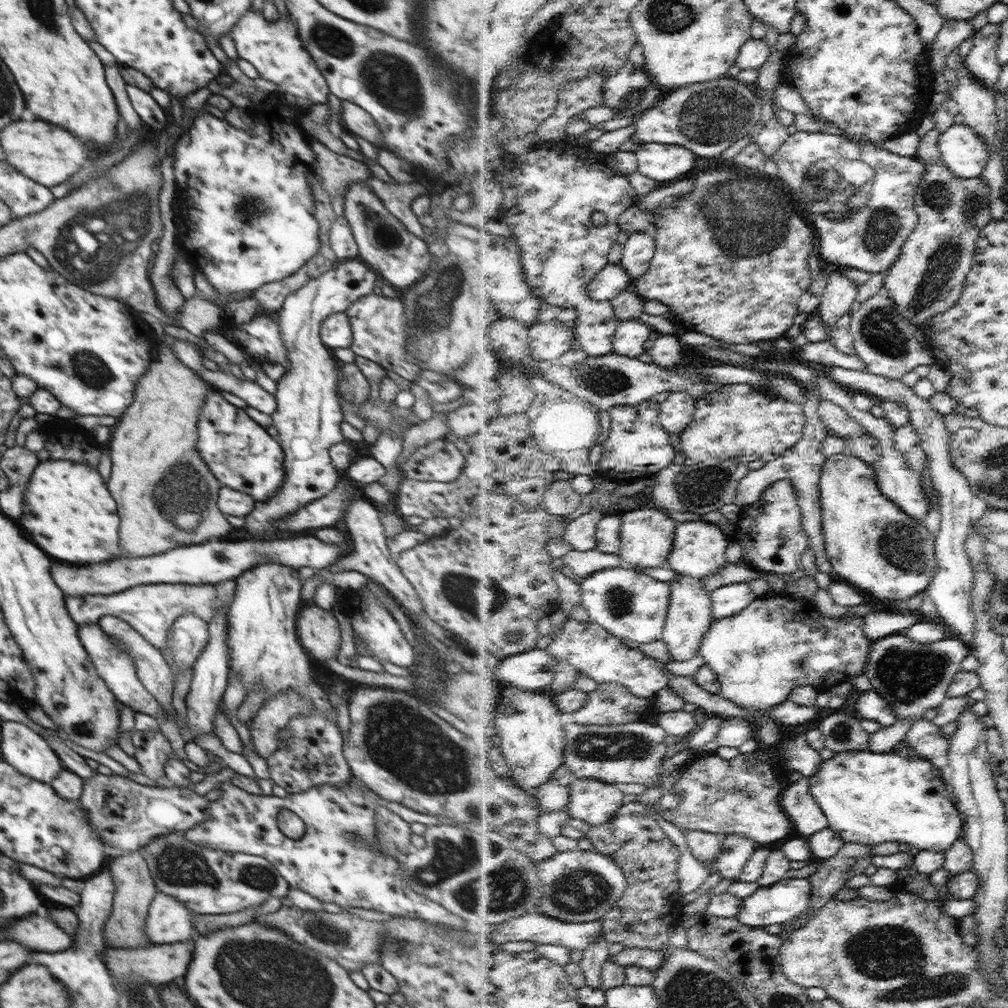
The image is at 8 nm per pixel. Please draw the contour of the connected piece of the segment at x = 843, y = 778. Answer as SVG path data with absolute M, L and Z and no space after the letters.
M872 749L837 753L835 757L828 759L822 765L822 769L809 780L814 796L818 798L818 802L828 815L830 827L844 837L846 842L872 843L878 846L884 842L897 841L916 846L920 850L946 852L964 836L965 818L956 800L949 793L944 772L922 756L908 757L896 754L895 751L877 753Z

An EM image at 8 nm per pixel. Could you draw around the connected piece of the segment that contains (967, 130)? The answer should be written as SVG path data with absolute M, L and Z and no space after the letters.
M954 123L941 133L937 147L941 161L960 178L980 177L989 161L986 140L964 123Z

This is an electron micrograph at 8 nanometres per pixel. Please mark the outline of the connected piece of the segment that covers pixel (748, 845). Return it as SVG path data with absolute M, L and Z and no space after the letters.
M742 834L720 835L724 840L724 851L718 855L714 867L723 878L738 880L752 860L753 854L762 848L756 839Z

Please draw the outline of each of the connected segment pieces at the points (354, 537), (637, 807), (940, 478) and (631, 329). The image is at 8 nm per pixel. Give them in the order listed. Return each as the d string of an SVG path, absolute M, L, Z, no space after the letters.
M362 498L355 499L345 513L346 525L350 533L351 550L345 557L342 557L338 562L328 566L327 569L332 574L338 572L346 572L347 570L356 570L361 572L369 579L378 582L399 604L406 608L407 612L414 614L422 614L427 616L422 609L422 601L418 597L418 593L412 588L404 573L397 566L394 557L389 551L387 538L384 533L384 528L381 524L380 512L375 506L364 501Z
M627 801L612 821L608 821L604 825L592 826L590 838L596 851L610 855L622 865L626 877L630 881L630 888L625 897L602 920L608 942L611 944L620 942L627 948L633 949L650 948L664 951L671 944L673 927L676 924L686 922L687 917L683 914L683 911L688 904L684 901L680 884L680 856L682 856L680 848L664 832L662 824L658 822L658 818L654 816L654 813L648 807L649 805L642 802Z
M832 365L829 377L843 388L851 390L864 390L876 395L881 400L902 401L912 411L912 423L922 435L922 448L924 457L930 457L928 467L934 489L938 493L941 524L936 534L936 560L937 573L934 574L926 594L934 601L937 613L942 623L949 629L951 635L960 637L970 648L974 648L974 612L972 612L972 589L974 589L973 566L965 552L965 542L974 520L983 516L989 505L980 501L969 488L965 476L952 464L950 458L950 432L944 424L943 415L936 412L929 401L920 398L914 388L906 386L902 379L872 374L866 370L844 368Z
M640 319L621 321L618 332L614 336L616 353L626 356L638 357L649 352L654 328Z

